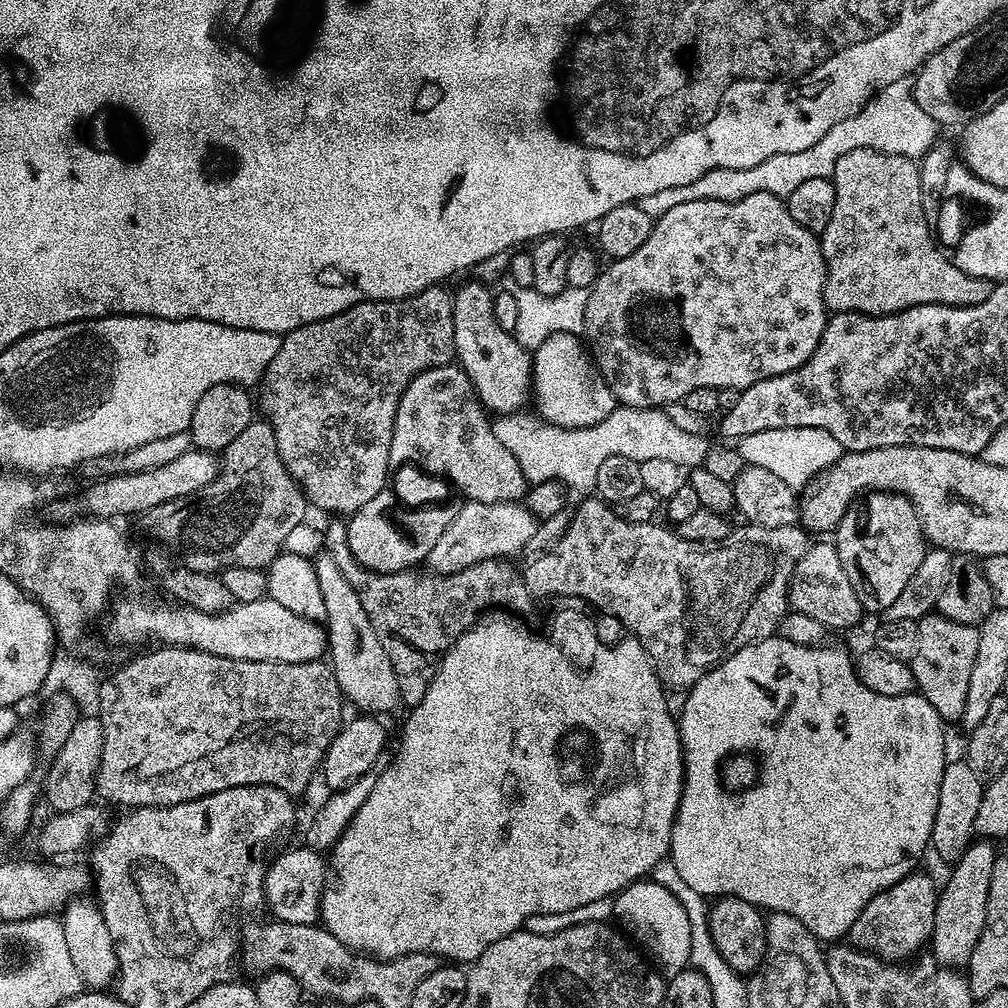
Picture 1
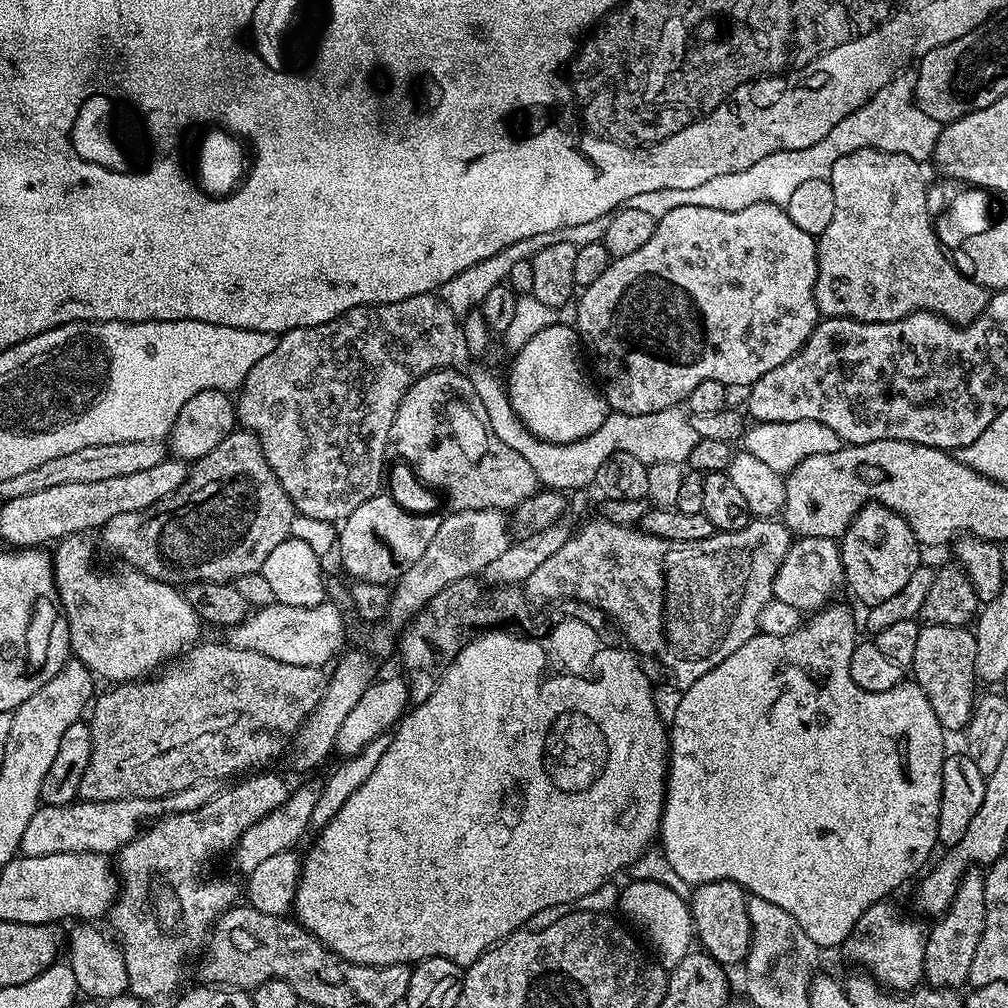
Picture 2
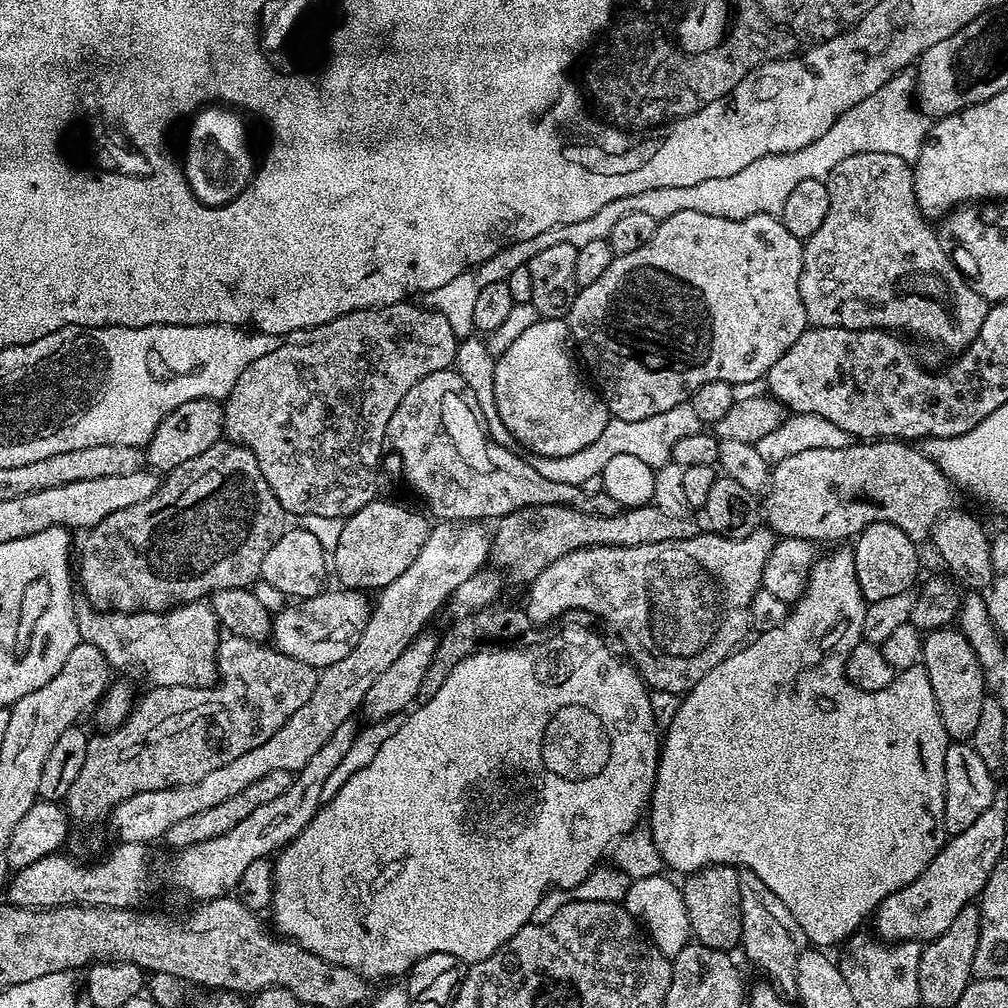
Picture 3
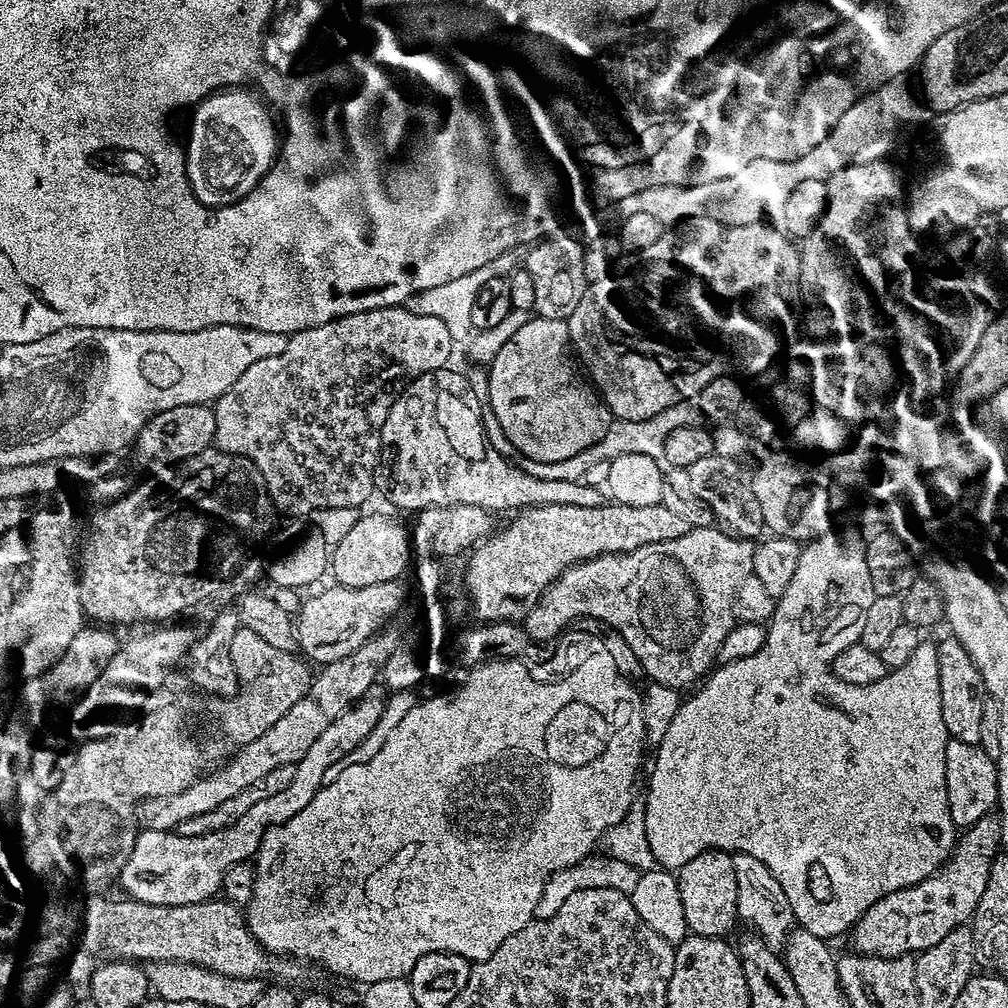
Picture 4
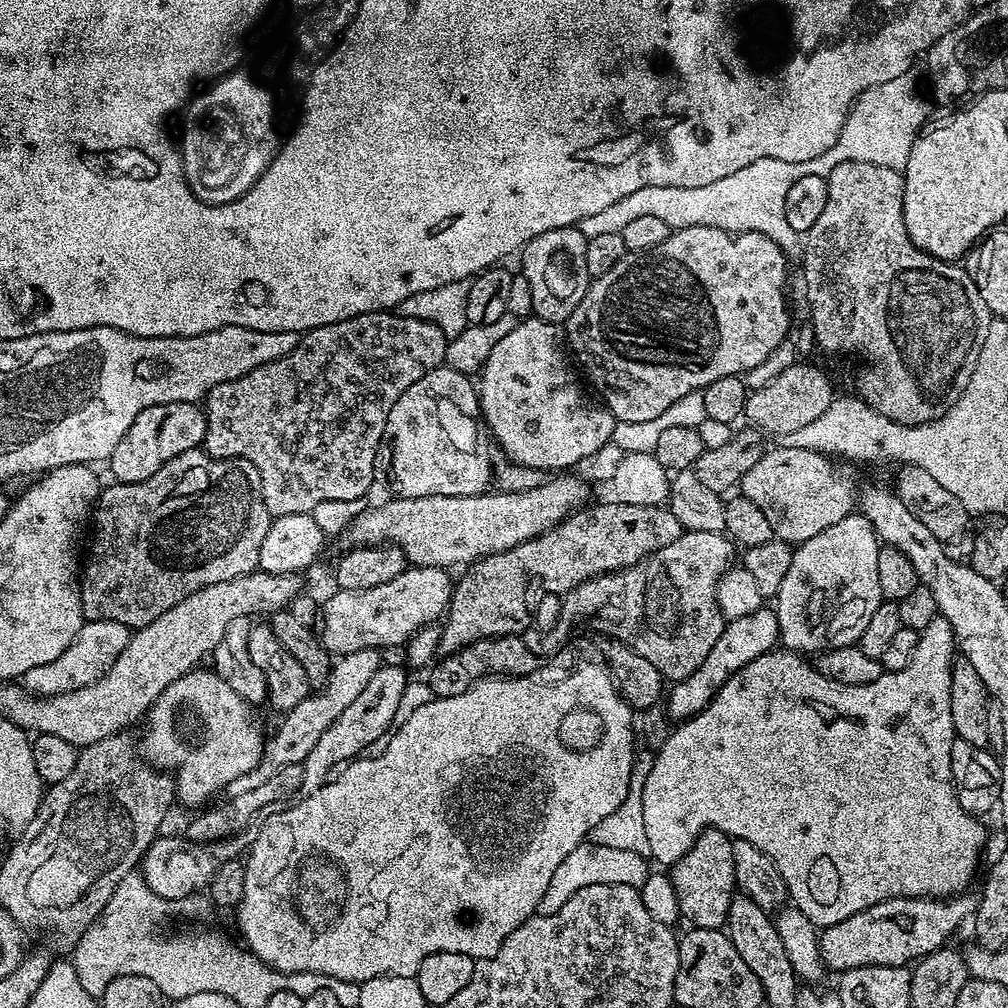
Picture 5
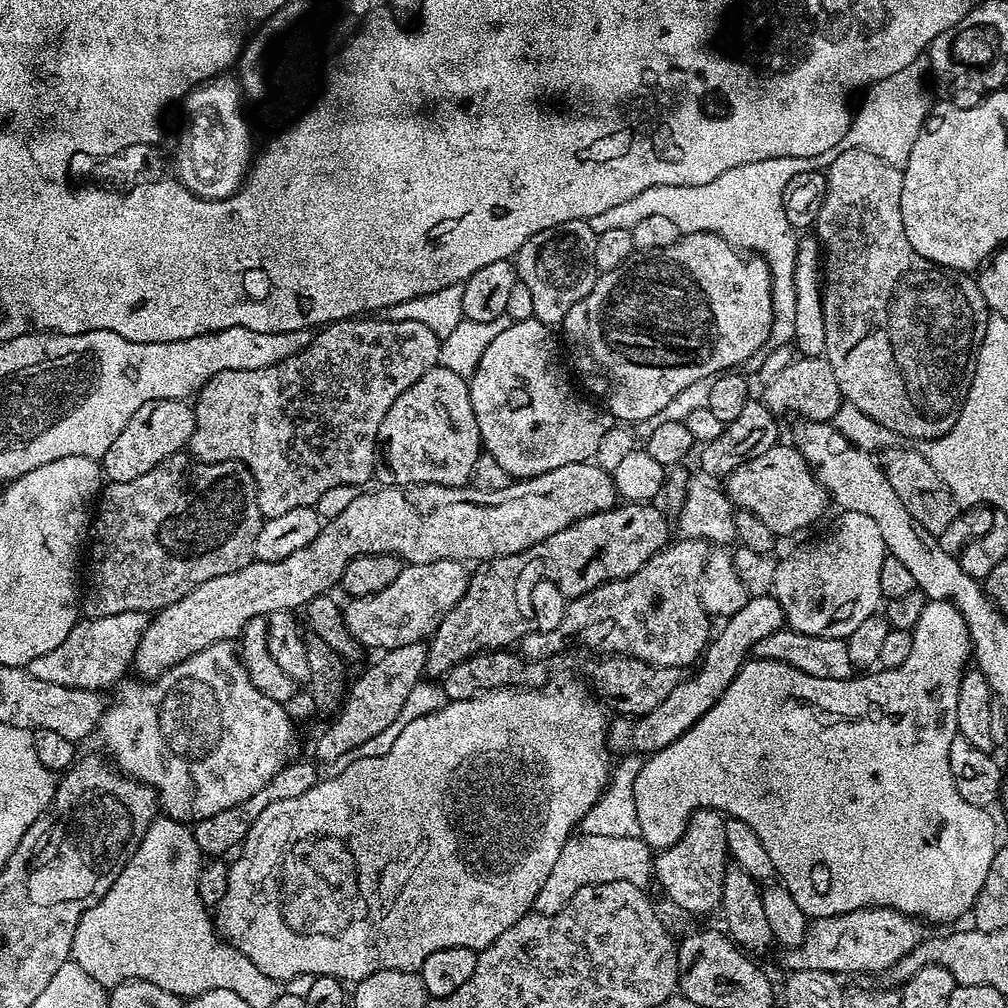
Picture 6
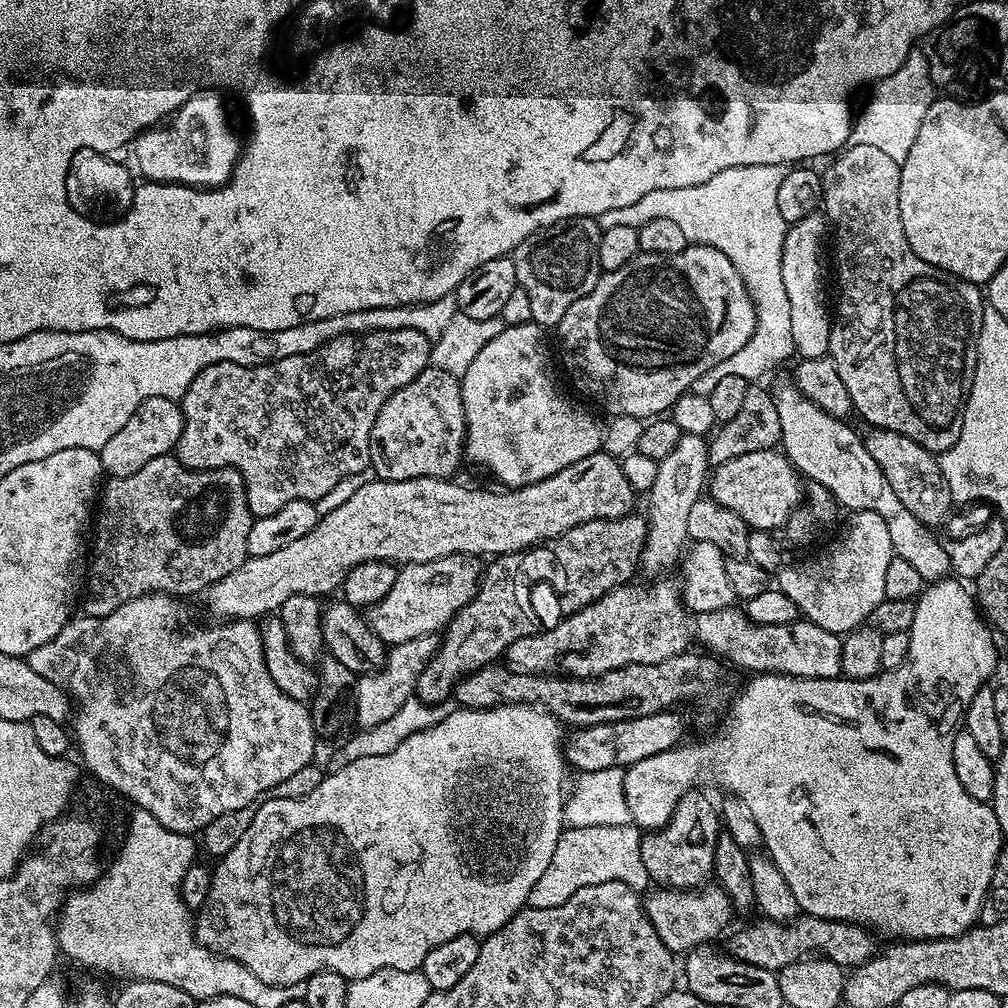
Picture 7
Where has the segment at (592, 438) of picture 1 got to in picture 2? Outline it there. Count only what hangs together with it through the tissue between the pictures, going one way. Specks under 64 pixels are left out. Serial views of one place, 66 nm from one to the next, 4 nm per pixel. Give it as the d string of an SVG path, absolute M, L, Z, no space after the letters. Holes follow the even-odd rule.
M486 368L471 369L469 376L478 398L482 401L482 406L486 406L487 422L494 430L495 436L501 438L506 446L522 454L522 458L533 467L536 479L543 487L553 491L573 492L587 489L595 483L598 470L592 468L591 436L588 435L572 443L550 443L539 440L518 418L501 379L499 381L495 374Z

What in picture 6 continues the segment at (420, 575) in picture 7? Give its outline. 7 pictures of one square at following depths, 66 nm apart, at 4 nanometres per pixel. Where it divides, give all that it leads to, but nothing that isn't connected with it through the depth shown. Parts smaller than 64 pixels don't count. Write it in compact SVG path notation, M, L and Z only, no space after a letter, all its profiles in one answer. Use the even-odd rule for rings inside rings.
M439 560L401 567L398 578L378 594L353 596L342 608L346 630L365 649L387 650L431 637L442 618L466 594L469 569L458 560Z

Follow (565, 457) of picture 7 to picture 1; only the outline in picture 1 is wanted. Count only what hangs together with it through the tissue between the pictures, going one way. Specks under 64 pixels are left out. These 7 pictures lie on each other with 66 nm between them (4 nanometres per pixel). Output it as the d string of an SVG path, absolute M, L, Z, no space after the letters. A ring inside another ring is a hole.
M550 334L532 356L532 391L541 421L564 428L582 428L602 422L618 407L616 395L600 377L585 341L580 336Z

